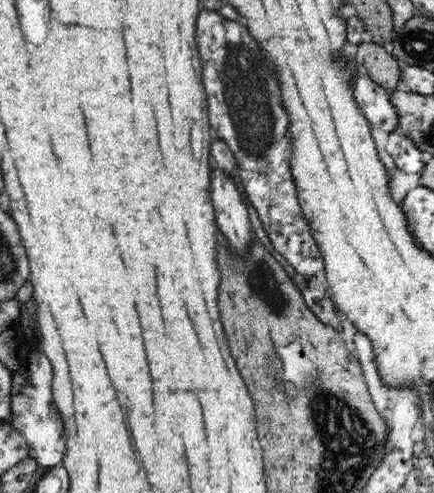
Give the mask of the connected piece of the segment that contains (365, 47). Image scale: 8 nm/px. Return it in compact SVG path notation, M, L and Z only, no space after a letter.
M359 43L354 60L383 88L392 92L400 89L401 66L388 51L388 47L378 43Z

